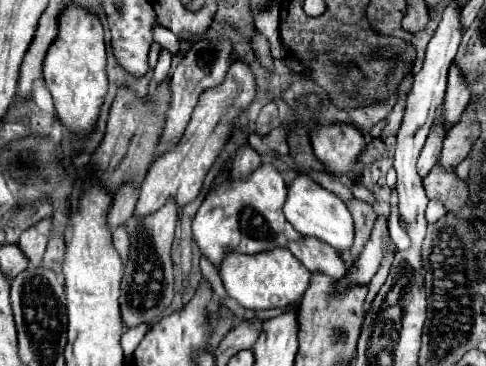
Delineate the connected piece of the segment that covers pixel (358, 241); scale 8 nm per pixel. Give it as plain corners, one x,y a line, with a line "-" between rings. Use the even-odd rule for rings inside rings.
352,198
350,202
346,202
346,206
354,218
354,228
356,228
356,238
354,238
354,244
348,250
348,254
352,260
356,260
360,256
364,244
370,240
370,232
376,222
376,214
368,202
362,202
358,198

